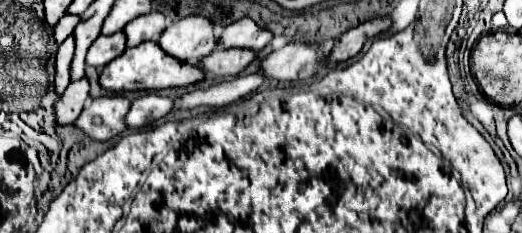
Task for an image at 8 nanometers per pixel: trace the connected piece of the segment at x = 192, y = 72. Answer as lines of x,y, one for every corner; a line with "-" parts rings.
145,41
137,47
127,49
121,57
111,61
101,71
101,85
109,91
141,91
141,89
171,89
171,87
187,87
205,79
205,71
197,65
189,65
185,61
175,61
157,45
157,41

